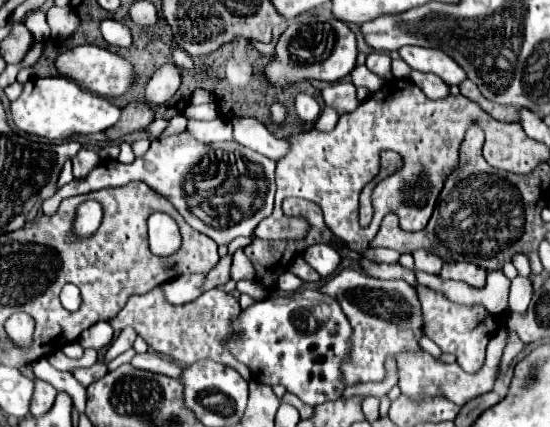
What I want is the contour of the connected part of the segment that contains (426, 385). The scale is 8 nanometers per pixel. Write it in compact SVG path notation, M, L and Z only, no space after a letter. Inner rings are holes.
M499 330L491 340L489 340L489 350L487 350L487 358L485 364L479 372L475 374L467 374L461 370L459 364L445 364L435 360L431 354L427 352L417 352L417 354L399 354L397 356L397 368L399 368L399 388L401 394L409 396L411 400L423 400L429 396L443 396L458 406L462 407L467 400L481 396L485 392L489 392L495 384L495 372L497 372L497 364L499 358L503 354L507 342L507 330Z

